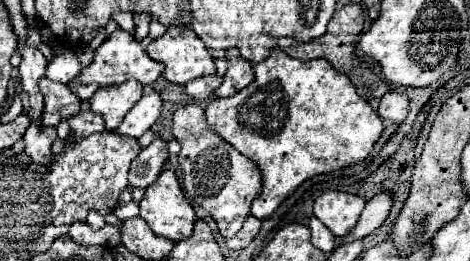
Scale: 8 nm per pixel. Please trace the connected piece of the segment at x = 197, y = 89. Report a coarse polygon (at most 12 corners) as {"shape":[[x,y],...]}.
{"shape":[[203,76],[185,84],[195,100],[209,100],[223,82],[221,76]]}

